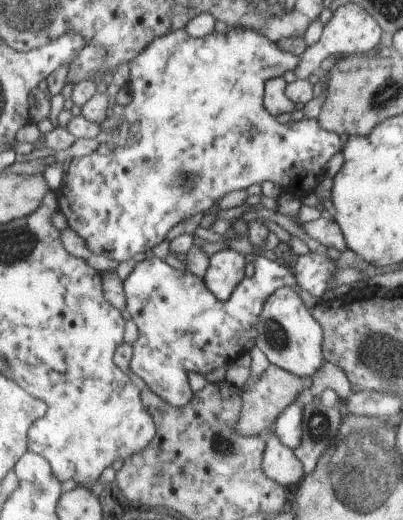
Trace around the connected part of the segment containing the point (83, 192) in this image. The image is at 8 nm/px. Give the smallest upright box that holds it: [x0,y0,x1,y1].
[59,29,342,264]

